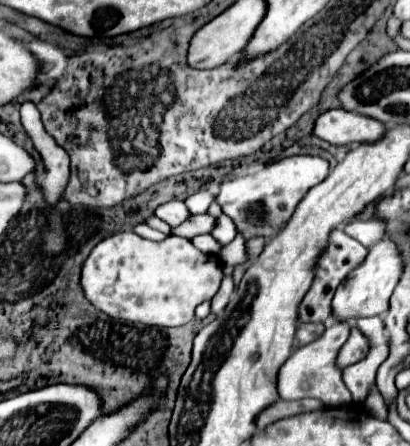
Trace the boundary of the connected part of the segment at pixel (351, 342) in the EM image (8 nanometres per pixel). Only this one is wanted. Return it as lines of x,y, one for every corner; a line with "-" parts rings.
352,323
352,331
350,331
350,339
344,343
344,351
340,351
338,355
338,367
344,369
346,365
352,365
360,359
364,359
368,355
370,343
364,337
364,333

